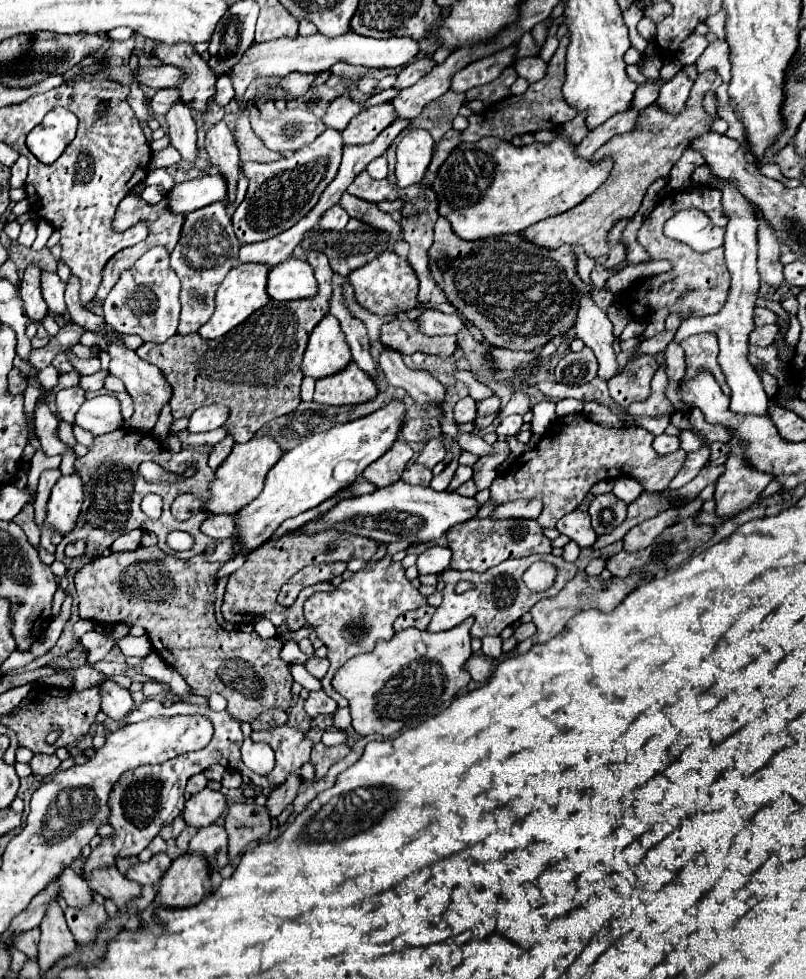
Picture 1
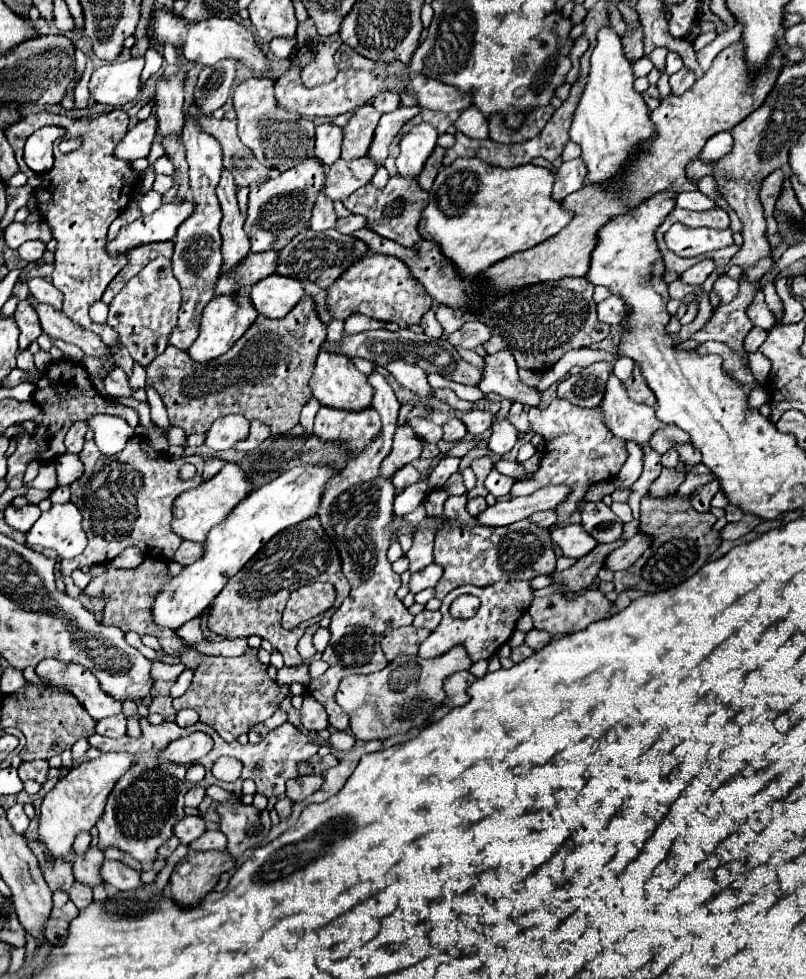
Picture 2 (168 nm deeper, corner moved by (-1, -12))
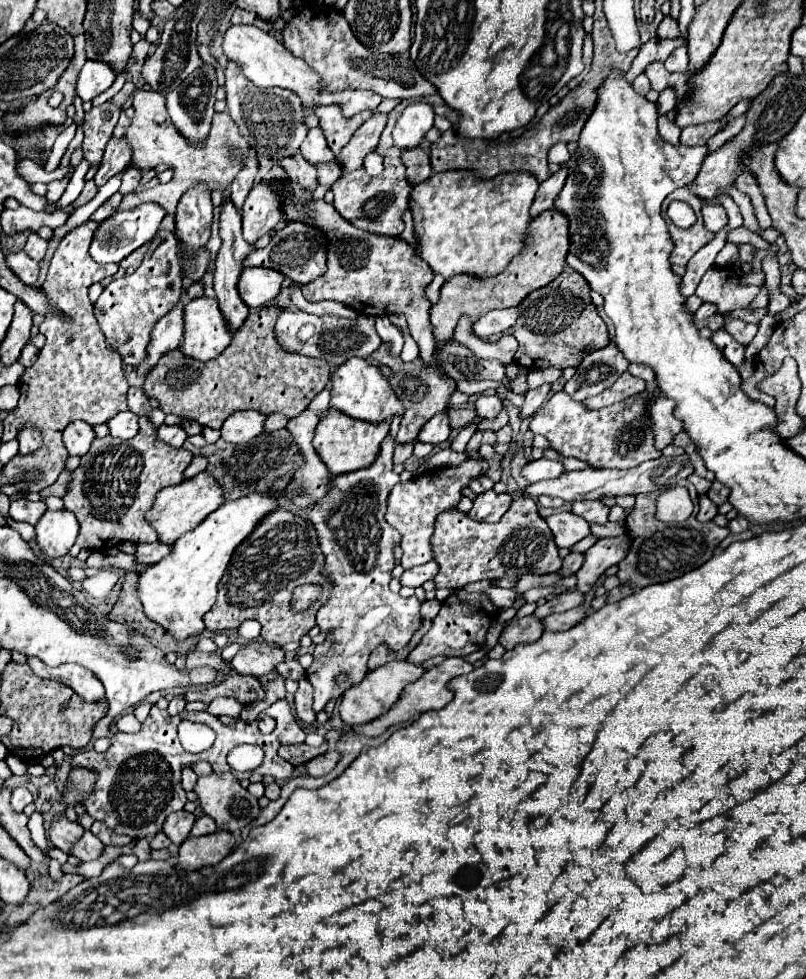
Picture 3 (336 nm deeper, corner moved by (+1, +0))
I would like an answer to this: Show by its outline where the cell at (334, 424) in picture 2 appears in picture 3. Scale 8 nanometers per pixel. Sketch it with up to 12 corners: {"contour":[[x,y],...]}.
{"contour":[[331,409],[313,445],[331,475],[373,465],[387,421]]}

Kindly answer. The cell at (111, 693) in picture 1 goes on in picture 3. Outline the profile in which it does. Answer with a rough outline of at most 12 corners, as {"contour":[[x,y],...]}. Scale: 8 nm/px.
{"contour":[[27,657],[37,677],[65,683],[85,701],[105,699],[103,683],[89,669],[49,667]]}

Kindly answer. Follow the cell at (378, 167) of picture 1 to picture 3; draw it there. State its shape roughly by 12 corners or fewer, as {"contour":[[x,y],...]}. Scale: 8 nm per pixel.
{"contour":[[369,153],[363,161],[363,169],[369,175],[383,171],[383,157]]}

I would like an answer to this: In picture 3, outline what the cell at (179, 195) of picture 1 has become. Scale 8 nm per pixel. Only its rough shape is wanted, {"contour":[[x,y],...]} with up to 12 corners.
{"contour":[[157,203],[113,213],[95,229],[93,261],[121,263],[153,239]]}

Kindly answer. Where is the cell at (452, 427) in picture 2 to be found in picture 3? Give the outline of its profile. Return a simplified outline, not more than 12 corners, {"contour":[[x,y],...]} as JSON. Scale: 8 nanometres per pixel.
{"contour":[[445,413],[435,415],[421,427],[417,441],[447,441],[449,427]]}

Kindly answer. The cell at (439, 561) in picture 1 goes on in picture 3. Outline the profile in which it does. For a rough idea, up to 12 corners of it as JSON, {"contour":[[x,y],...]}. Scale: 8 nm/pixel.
{"contour":[[437,563],[413,567],[401,575],[401,585],[421,587],[437,575]]}

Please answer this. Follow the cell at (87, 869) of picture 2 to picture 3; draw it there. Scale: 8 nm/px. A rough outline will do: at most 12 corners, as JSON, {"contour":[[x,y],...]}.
{"contour":[[57,815],[49,829],[53,847],[69,853],[83,827]]}

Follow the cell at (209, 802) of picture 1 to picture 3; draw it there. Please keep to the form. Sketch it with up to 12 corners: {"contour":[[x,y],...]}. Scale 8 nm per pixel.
{"contour":[[187,811],[171,813],[163,833],[171,843],[181,845],[195,823]]}

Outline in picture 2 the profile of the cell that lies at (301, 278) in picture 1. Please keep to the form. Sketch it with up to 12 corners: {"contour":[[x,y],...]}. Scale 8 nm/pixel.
{"contour":[[277,273],[251,289],[255,309],[285,317],[303,297],[301,281]]}

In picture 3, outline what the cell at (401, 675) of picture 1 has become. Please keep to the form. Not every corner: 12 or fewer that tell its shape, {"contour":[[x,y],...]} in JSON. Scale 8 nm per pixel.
{"contour":[[407,659],[371,671],[341,697],[339,715],[363,725],[423,675]]}

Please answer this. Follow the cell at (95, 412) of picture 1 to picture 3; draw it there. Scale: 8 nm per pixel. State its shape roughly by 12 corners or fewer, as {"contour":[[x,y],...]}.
{"contour":[[117,413],[107,427],[113,437],[131,439],[139,431],[137,415]]}

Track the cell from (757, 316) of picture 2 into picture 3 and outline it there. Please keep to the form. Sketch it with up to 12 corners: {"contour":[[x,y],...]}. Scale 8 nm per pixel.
{"contour":[[713,265],[695,295],[719,313],[747,307],[759,287]]}

